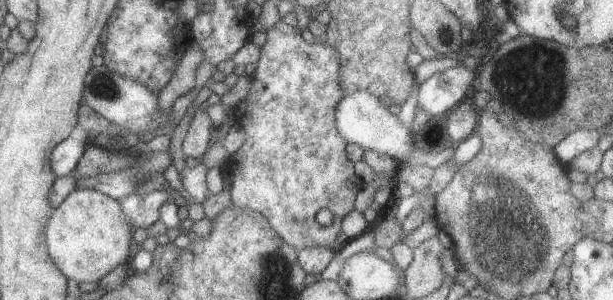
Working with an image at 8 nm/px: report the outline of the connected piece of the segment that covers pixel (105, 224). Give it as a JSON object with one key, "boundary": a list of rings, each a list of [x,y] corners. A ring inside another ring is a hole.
{"boundary":[[[79,187],[71,192],[54,209],[45,232],[50,257],[69,281],[97,282],[116,266],[130,263],[133,227],[120,201],[98,190]]]}

